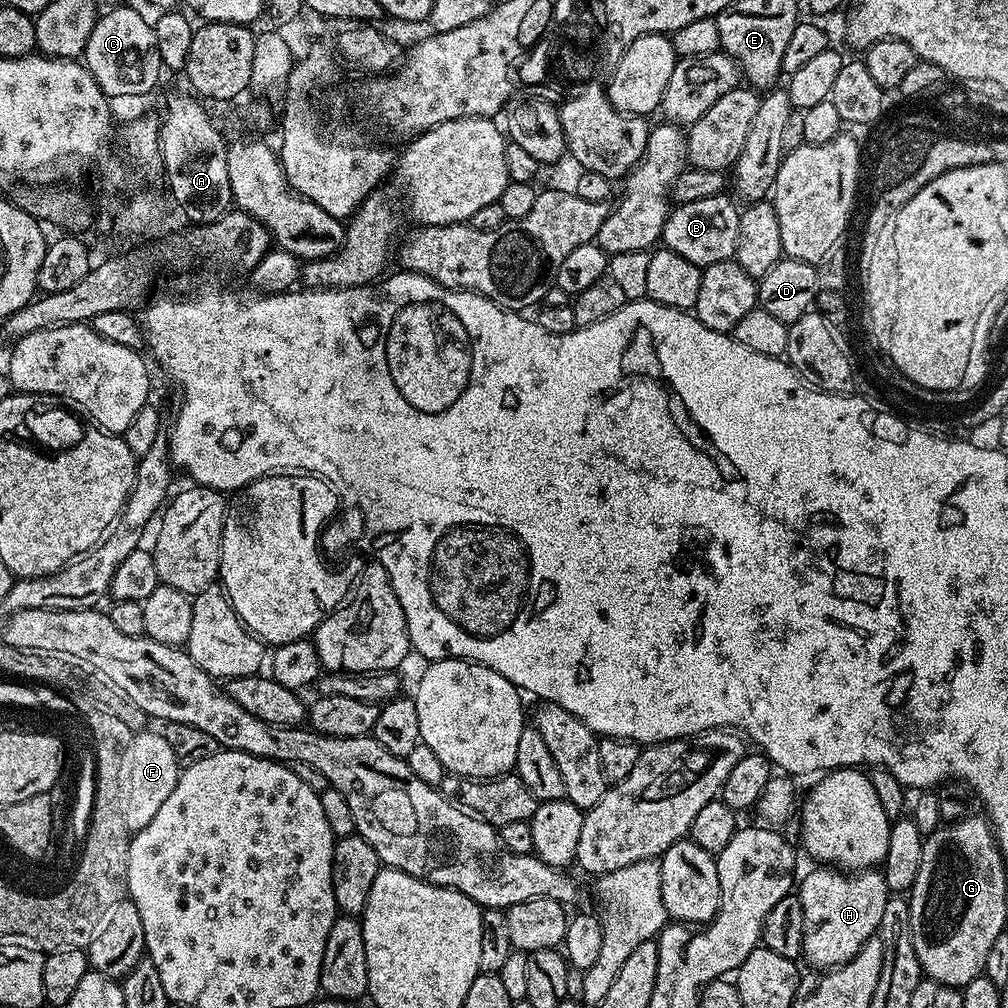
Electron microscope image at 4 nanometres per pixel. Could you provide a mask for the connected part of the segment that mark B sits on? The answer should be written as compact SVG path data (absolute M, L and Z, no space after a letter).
M721 194L675 205L664 223L663 247L674 250L674 254L682 254L686 262L701 266L733 259L738 246L741 209L735 208L726 197L727 195Z

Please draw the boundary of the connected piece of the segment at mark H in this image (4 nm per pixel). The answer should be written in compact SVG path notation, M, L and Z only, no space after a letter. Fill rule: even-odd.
M816 866L813 872L808 872L798 880L798 895L802 902L804 915L804 950L803 959L809 960L811 967L816 970L836 968L840 964L850 962L858 950L870 937L877 935L882 922L882 914L886 910L889 890L883 871L865 870L862 872L847 873L832 866Z

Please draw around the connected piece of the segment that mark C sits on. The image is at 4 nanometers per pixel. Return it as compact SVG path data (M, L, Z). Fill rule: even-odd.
M112 8L97 19L94 30L90 30L90 42L86 42L82 63L90 70L94 82L98 82L105 96L144 96L159 82L162 65L152 25L153 21L147 20L136 8Z

